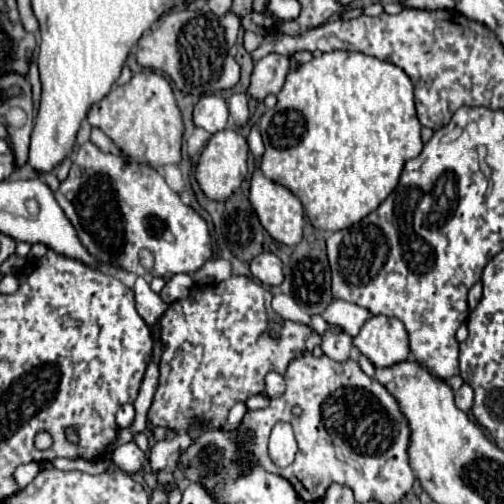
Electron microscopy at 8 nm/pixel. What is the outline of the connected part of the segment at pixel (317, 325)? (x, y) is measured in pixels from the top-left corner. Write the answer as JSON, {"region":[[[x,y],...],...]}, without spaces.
{"region":[[[315,314],[315,316],[311,316],[311,320],[309,320],[309,328],[311,328],[311,330],[315,330],[317,334],[323,334],[327,328],[329,328],[329,330],[333,330],[333,332],[341,332],[339,328],[335,328],[335,326],[327,324],[327,322],[325,322],[321,316],[317,316],[317,314]]]}

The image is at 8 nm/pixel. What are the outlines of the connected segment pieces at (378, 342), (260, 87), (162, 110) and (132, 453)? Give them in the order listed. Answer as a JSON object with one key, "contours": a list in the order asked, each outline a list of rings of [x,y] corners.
{"contours":[[[[389,316],[369,318],[353,338],[353,346],[377,368],[393,366],[409,358],[405,326],[401,320]]],[[[267,54],[265,58],[255,62],[255,70],[251,74],[251,84],[247,88],[247,96],[253,100],[265,100],[269,94],[277,94],[289,72],[289,58],[283,54]]],[[[153,70],[133,74],[129,84],[113,86],[101,102],[91,106],[87,122],[103,130],[133,162],[145,162],[153,168],[161,168],[165,164],[179,164],[181,160],[181,112],[175,104],[169,82]]],[[[127,442],[127,444],[119,446],[119,448],[113,452],[111,460],[113,460],[123,472],[133,474],[133,472],[139,472],[139,470],[145,466],[147,456],[145,456],[145,452],[143,452],[135,442]]]]}

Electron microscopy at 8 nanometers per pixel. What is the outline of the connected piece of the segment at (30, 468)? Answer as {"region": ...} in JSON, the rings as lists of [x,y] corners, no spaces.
{"region":[[[29,462],[29,464],[23,464],[23,466],[19,466],[15,472],[13,472],[13,476],[15,476],[15,482],[17,482],[17,486],[23,490],[35,476],[37,476],[37,472],[39,472],[39,466],[41,464],[37,464],[37,462]]]}

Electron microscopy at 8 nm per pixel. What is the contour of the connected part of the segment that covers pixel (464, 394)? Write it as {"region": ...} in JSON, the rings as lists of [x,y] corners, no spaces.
{"region":[[[463,384],[457,392],[455,392],[455,404],[463,410],[469,412],[471,404],[473,404],[473,388],[469,384]]]}

